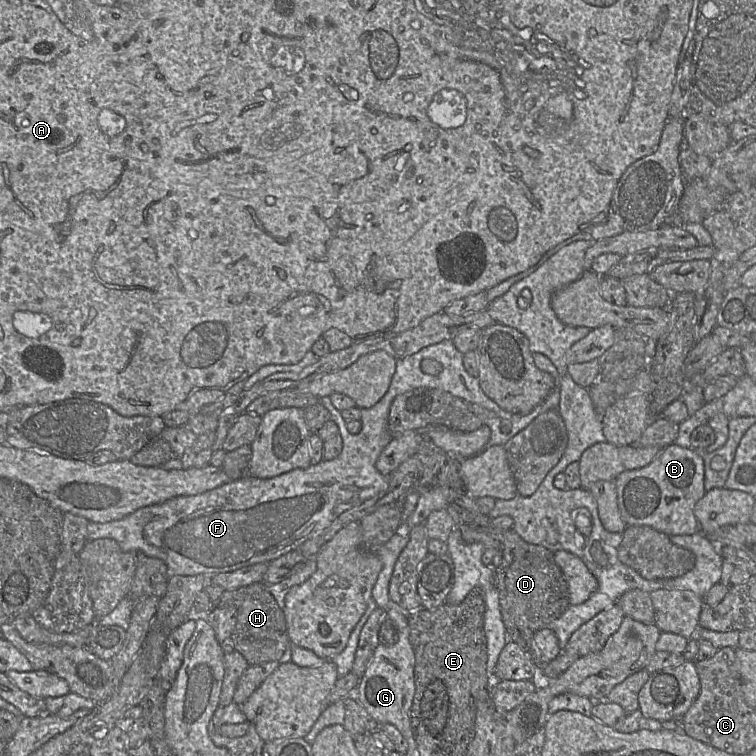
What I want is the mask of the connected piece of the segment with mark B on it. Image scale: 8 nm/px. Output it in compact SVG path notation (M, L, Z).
M673 443L661 450L648 465L627 470L615 479L618 506L625 523L654 528L668 536L692 535L700 532L694 515L696 503L705 495L704 460L693 448Z

